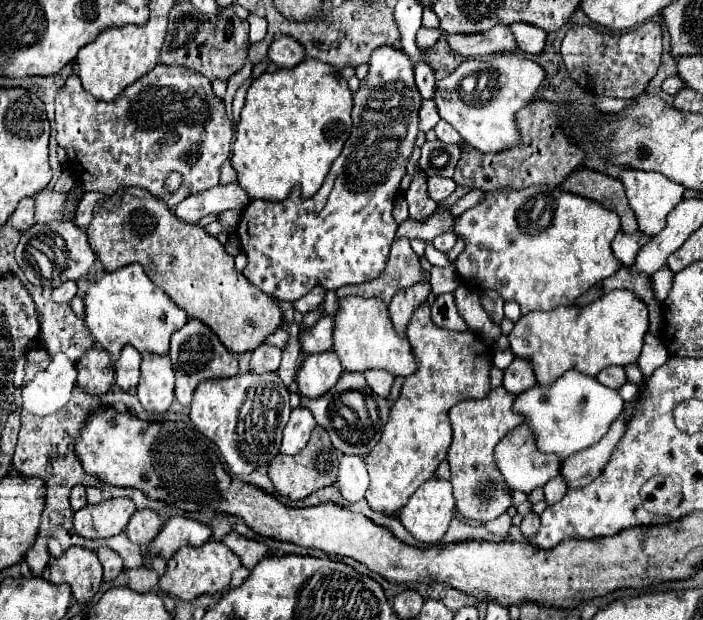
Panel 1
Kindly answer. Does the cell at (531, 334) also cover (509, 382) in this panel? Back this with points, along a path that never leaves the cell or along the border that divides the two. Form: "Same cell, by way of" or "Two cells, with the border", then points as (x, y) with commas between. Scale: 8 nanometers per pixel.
Two cells, with the border (516, 357), (527, 357), (533, 363), (533, 368), (538, 383)

